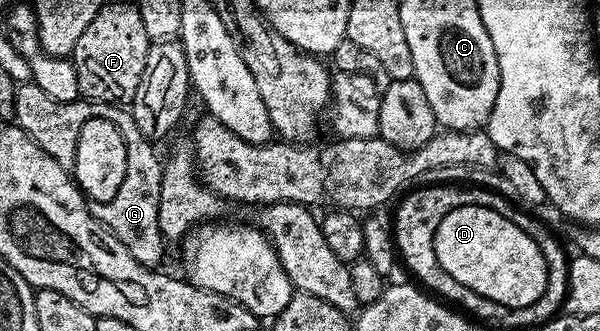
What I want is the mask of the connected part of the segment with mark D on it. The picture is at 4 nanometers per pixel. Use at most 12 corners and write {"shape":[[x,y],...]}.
{"shape":[[494,209],[451,210],[435,258],[478,298],[524,310],[539,246]]}

